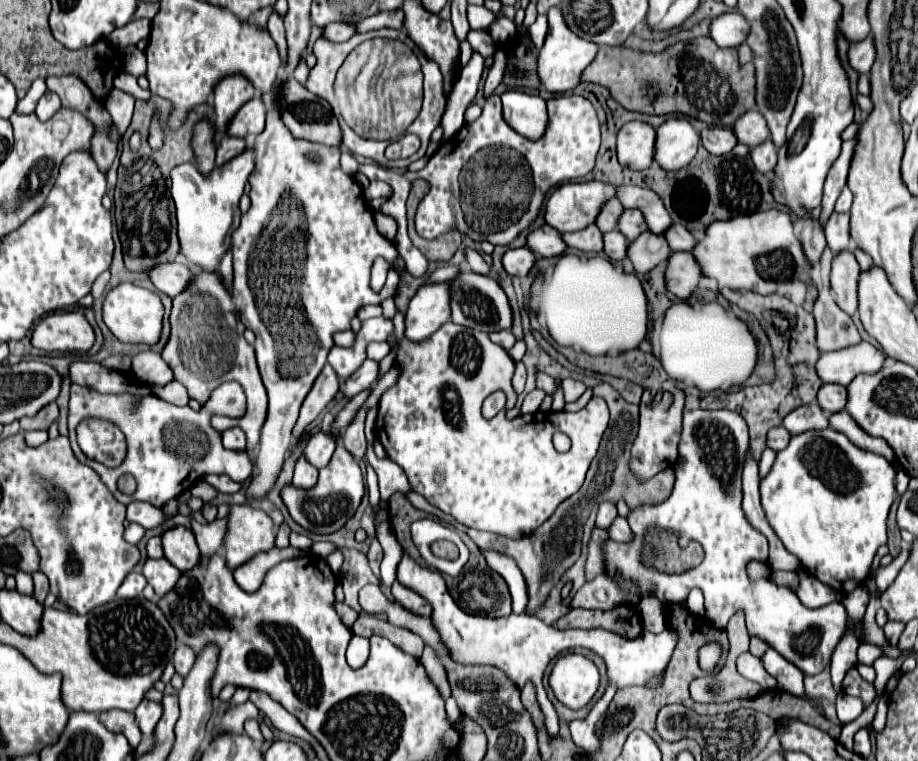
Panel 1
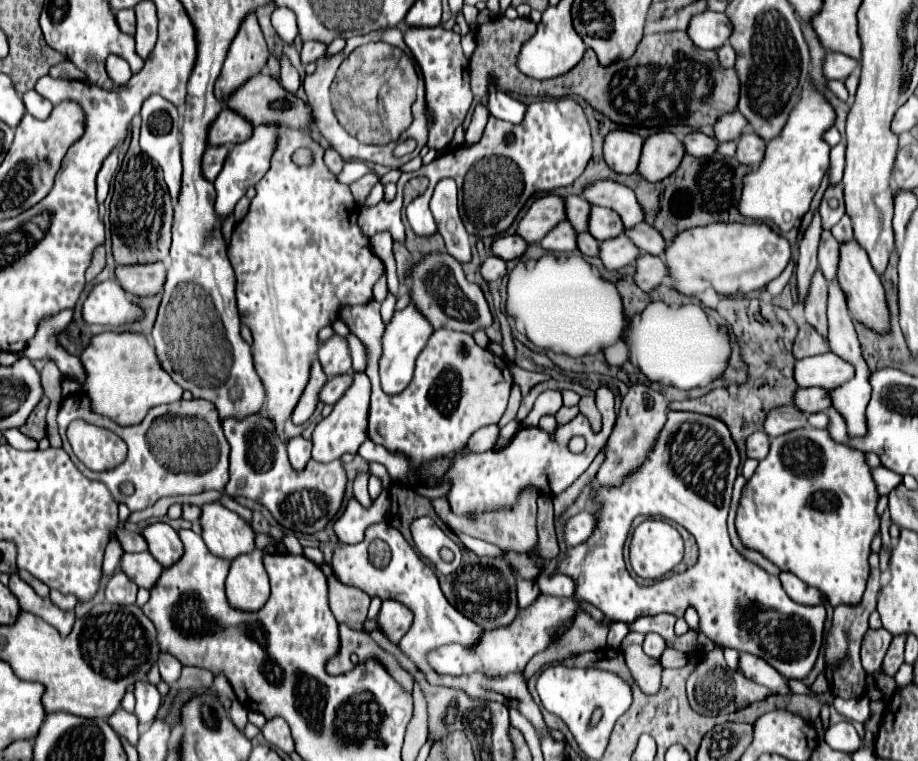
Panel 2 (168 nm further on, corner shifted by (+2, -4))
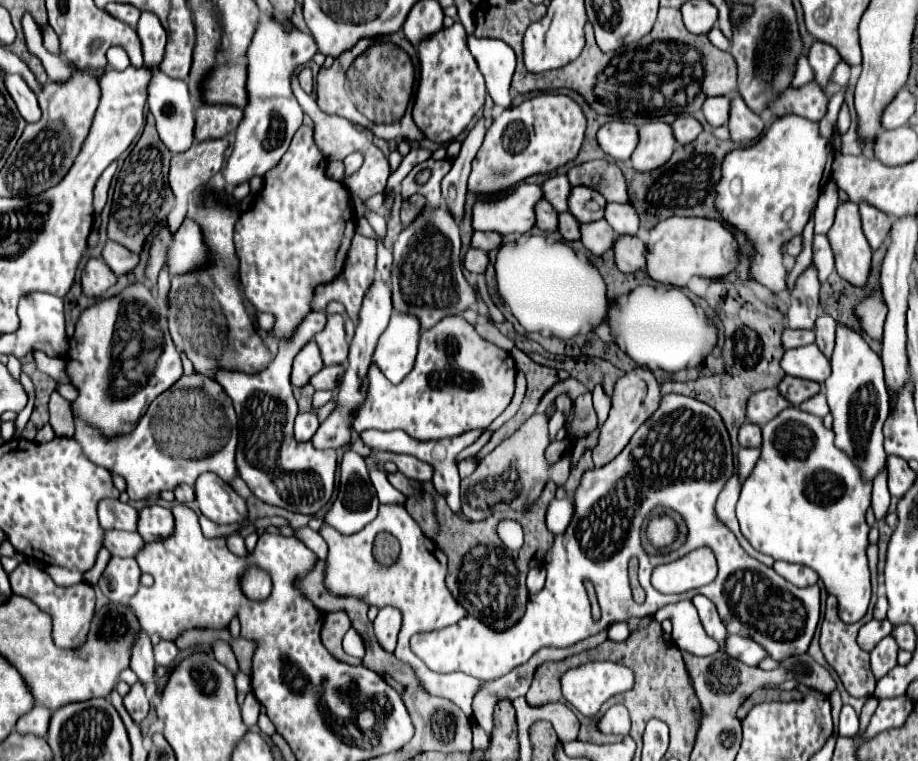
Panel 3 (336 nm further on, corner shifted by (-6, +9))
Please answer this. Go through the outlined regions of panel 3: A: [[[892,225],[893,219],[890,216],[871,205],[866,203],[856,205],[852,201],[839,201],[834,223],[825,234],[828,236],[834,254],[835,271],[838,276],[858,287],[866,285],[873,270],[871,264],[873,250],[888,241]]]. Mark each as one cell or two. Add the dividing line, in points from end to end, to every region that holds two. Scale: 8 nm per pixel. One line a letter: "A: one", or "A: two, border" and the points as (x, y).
A: two, border (859, 205), (858, 212), (861, 229), (867, 243), (873, 249)

